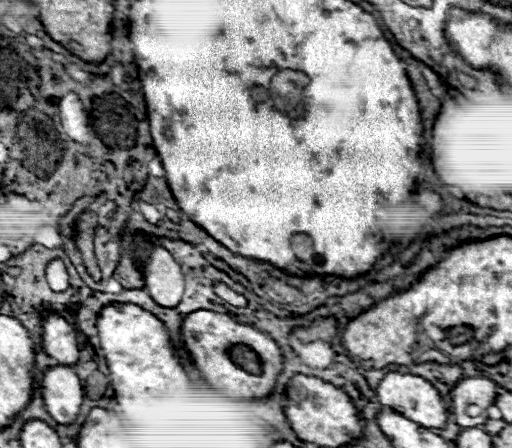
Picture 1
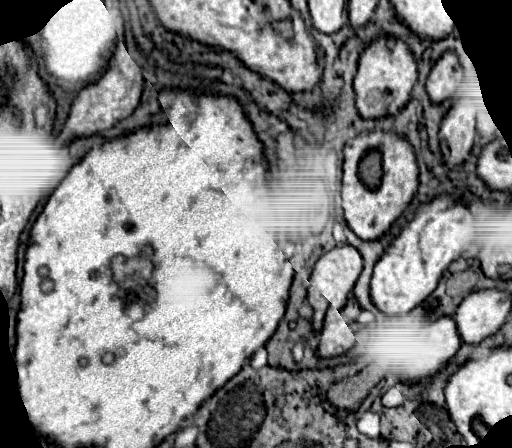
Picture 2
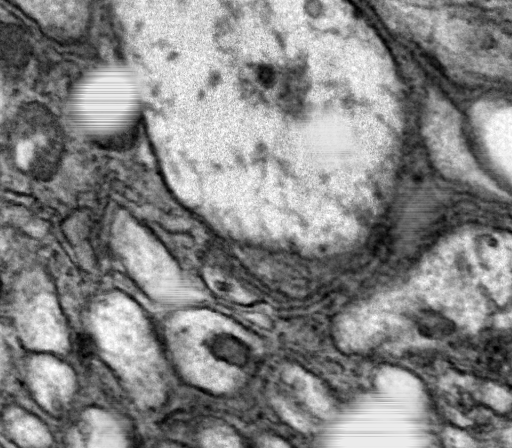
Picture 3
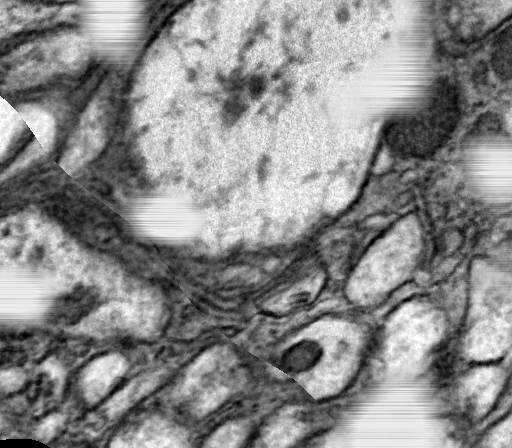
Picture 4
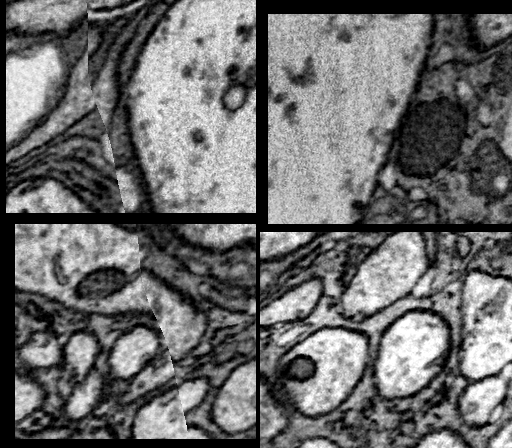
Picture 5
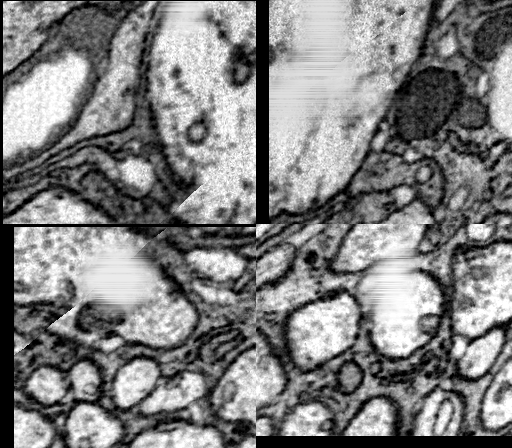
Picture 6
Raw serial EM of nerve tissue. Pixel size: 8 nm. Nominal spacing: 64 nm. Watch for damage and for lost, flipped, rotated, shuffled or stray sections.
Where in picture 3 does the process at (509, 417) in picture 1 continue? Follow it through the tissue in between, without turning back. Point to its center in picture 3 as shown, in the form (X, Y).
(499, 396)

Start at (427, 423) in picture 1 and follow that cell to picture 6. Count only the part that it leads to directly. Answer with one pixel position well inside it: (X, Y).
(134, 381)

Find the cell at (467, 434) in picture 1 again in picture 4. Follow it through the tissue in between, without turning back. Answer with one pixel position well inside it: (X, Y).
(45, 429)

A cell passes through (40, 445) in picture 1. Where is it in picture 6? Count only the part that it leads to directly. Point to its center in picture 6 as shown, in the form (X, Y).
(510, 394)

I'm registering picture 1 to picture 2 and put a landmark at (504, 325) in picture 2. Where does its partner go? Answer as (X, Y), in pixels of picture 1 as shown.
(37, 402)

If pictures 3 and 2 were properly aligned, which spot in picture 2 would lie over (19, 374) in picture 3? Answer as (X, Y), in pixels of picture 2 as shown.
(488, 353)

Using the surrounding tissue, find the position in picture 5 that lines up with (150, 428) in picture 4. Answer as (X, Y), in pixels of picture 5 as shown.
(175, 409)

